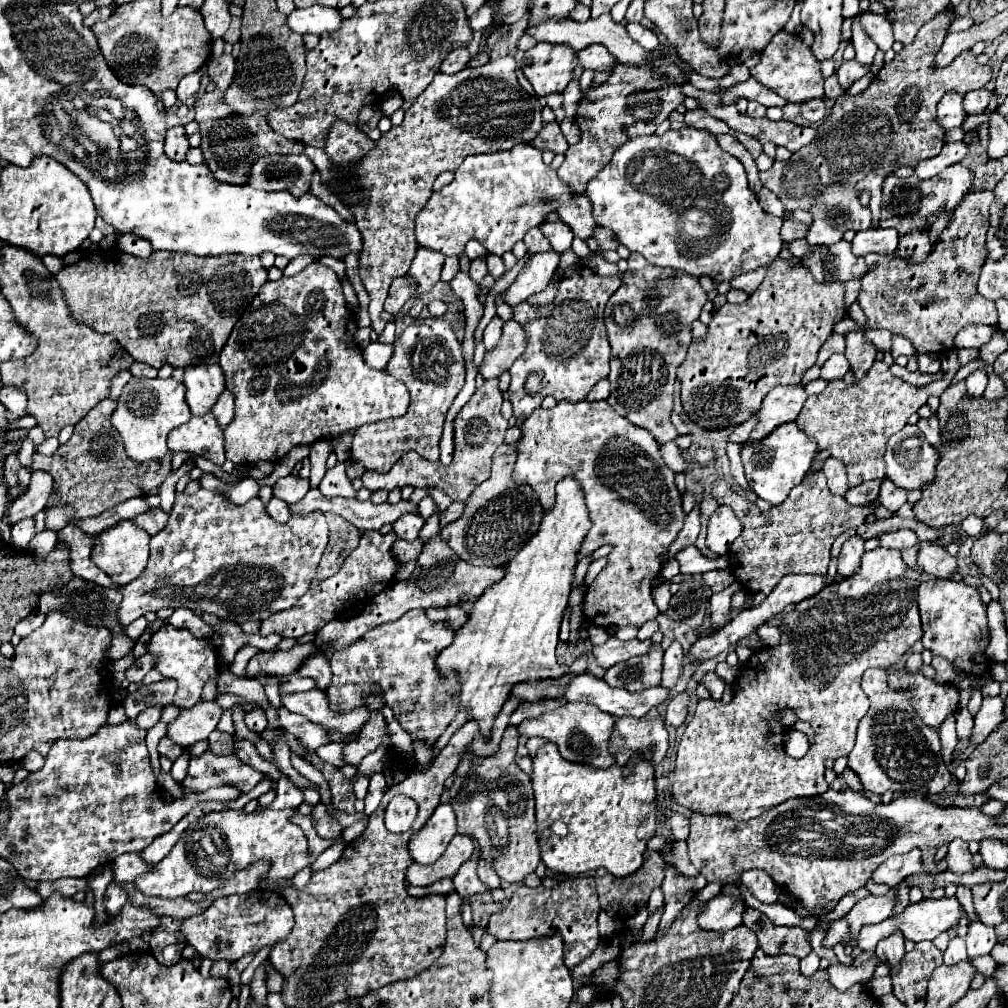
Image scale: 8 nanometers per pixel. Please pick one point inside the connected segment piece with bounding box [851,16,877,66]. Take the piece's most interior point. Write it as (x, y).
(865, 49)

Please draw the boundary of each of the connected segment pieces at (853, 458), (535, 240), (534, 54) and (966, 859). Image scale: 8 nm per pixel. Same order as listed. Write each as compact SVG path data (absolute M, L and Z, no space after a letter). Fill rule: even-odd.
M955 352L943 360L943 370L947 370L943 380L917 388L893 376L883 360L875 360L859 382L845 384L845 380L831 380L823 392L809 396L795 422L809 438L817 442L819 452L829 452L831 458L845 464L849 486L859 486L861 482L873 478L881 480L885 478L883 452L887 438L899 432L907 424L907 418L915 414L929 396L941 396L945 392L953 374L959 370Z
M531 228L531 230L527 230L527 234L525 234L523 242L527 244L527 250L529 250L531 254L551 250L551 246L549 246L547 238L541 234L541 230L539 230L539 228Z
M537 44L523 56L521 70L531 82L537 96L563 92L571 80L571 72L577 66L575 52L559 44Z
M955 838L949 842L949 852L947 856L941 860L941 864L947 864L947 870L953 874L965 874L971 872L971 854L967 850L967 842Z

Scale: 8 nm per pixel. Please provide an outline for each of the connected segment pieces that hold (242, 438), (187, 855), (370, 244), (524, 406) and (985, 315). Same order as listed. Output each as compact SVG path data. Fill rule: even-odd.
M319 260L291 278L283 276L277 282L267 280L261 286L259 294L235 324L219 358L225 384L235 396L235 416L225 428L225 452L231 462L237 466L245 466L245 462L257 464L261 460L279 462L293 446L311 444L323 436L347 432L385 418L397 418L407 412L407 388L387 372L373 370L363 362L361 348L353 340L355 332L357 322L345 308L341 280Z
M281 774L281 780L277 784L277 796L269 806L259 806L255 812L219 812L219 814L207 814L207 818L201 818L195 826L189 826L179 842L173 846L173 850L149 872L141 874L135 878L135 888L141 890L145 896L161 896L161 898L179 898L189 892L201 892L209 894L223 886L223 882L231 880L239 870L251 866L257 860L269 860L269 872L259 878L259 890L271 892L277 896L283 896L283 886L305 866L309 866L311 856L309 856L309 846L307 846L307 836L299 826L291 822L291 816L297 812L299 804L303 802L303 794L297 786L289 782L287 776Z
M503 56L497 60L487 62L485 66L479 68L465 68L457 74L443 74L437 72L433 82L419 94L417 102L405 112L405 120L399 126L393 126L389 132L385 132L377 146L365 154L365 158L355 166L355 178L357 184L363 190L371 192L371 202L367 210L360 206L350 206L354 215L357 228L363 238L363 250L359 254L359 276L369 292L369 314L371 314L371 326L373 330L381 336L385 328L385 320L379 318L383 312L383 302L387 298L387 290L395 276L403 276L409 266L411 258L415 256L417 250L417 240L415 240L415 218L431 198L431 186L435 178L443 170L457 170L467 154L479 154L479 152L491 152L491 150L507 150L519 142L531 142L539 130L543 128L541 122L541 110L533 110L533 100L527 96L523 88L517 88L517 76L515 76L515 60L513 56Z
M579 266L569 278L563 278L557 290L557 296L547 306L531 306L529 302L521 302L513 308L513 318L519 322L527 334L527 346L525 352L513 362L509 368L511 372L511 386L509 386L509 400L513 404L513 416L515 418L527 418L535 408L541 406L545 396L555 396L557 400L583 400L595 382L605 378L609 374L609 356L611 348L605 334L603 324L603 310L611 294L619 288L621 278L619 276L599 276L587 266ZM529 374L541 376L541 392L531 394L525 390L525 380Z
M969 192L959 204L955 218L941 232L937 246L931 250L929 258L923 264L911 264L903 258L891 254L867 254L867 274L861 278L859 306L867 316L869 328L887 328L893 334L903 334L913 342L917 354L947 354L955 348L955 334L969 324L997 324L995 302L985 300L977 292L977 278L983 264L985 252L985 234L989 226L989 206L993 202L993 192Z

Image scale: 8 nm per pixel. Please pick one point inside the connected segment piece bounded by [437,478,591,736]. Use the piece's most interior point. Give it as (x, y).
(511, 636)

